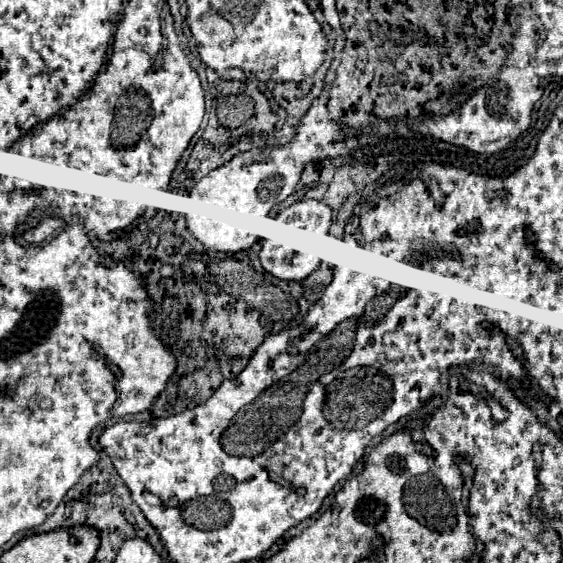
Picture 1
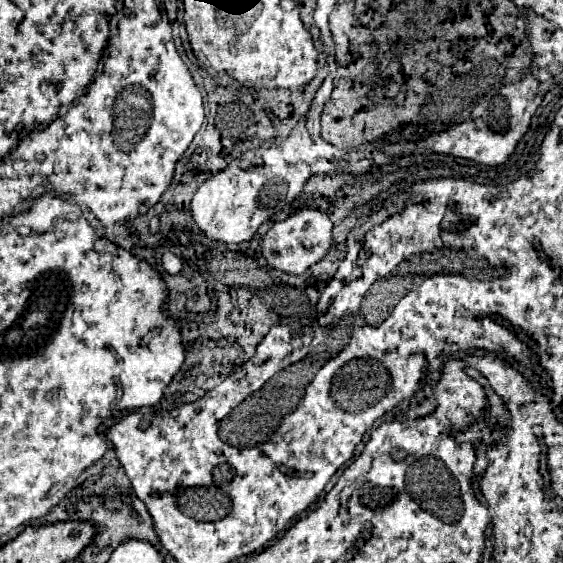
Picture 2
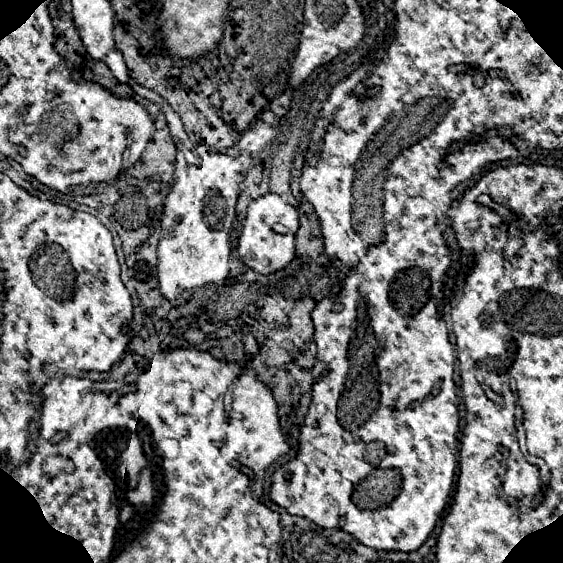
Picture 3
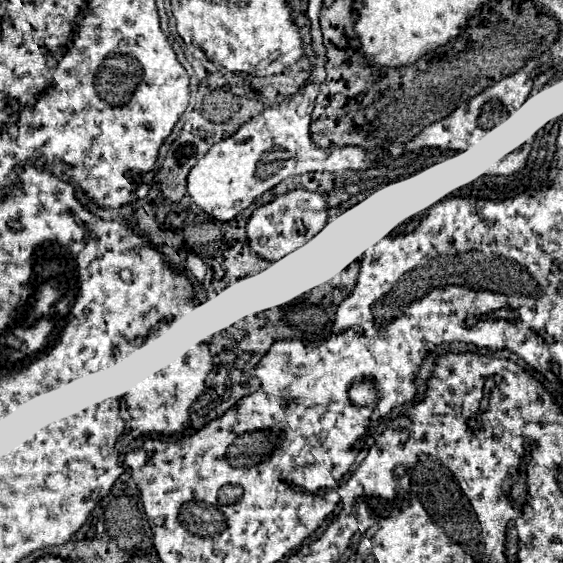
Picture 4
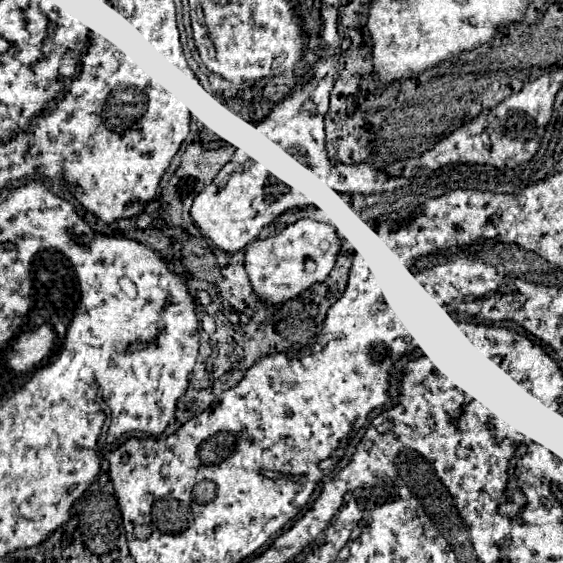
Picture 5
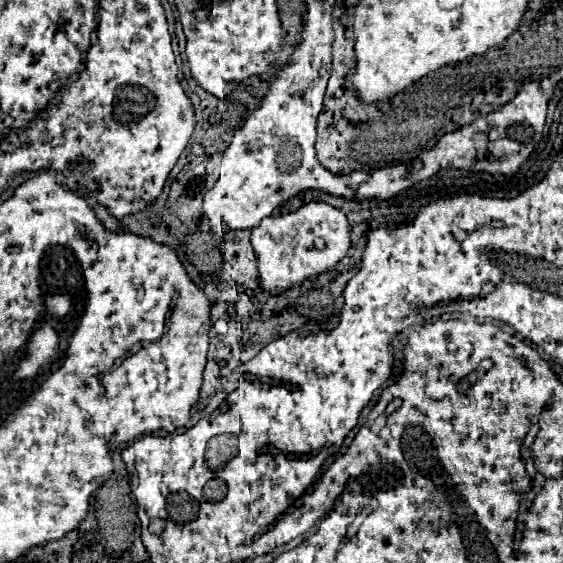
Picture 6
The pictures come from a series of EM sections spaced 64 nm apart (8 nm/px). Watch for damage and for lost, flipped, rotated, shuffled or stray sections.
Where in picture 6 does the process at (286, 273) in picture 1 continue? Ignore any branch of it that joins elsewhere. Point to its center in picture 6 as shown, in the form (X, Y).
(292, 248)

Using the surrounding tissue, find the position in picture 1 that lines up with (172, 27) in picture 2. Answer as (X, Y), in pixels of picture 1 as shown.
(173, 22)

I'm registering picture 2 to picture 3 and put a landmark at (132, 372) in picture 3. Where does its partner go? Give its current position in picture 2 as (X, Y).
(119, 236)

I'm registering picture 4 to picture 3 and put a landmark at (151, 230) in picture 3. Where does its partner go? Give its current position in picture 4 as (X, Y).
(222, 131)

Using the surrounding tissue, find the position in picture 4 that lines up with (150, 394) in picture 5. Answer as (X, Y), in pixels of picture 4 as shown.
(169, 402)

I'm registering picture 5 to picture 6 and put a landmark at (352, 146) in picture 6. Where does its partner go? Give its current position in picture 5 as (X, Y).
(359, 147)

